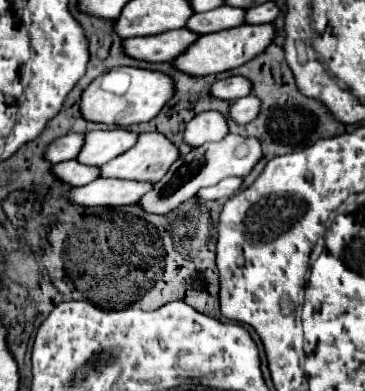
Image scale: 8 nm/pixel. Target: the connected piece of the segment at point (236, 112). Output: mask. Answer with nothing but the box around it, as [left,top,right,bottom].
[230,94,262,124]

